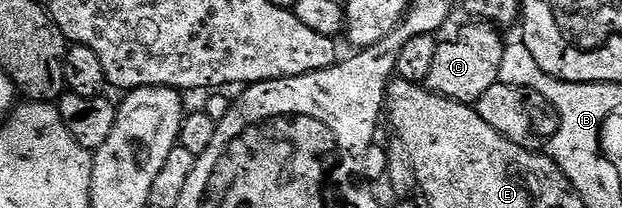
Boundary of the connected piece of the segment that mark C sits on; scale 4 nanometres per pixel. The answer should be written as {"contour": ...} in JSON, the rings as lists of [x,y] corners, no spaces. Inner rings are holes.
{"contour":[[[472,21],[469,24],[469,27],[457,33],[456,39],[448,39],[445,43],[443,40],[437,46],[434,66],[430,68],[426,86],[435,95],[472,105],[482,97],[482,93],[486,93],[486,89],[490,89],[490,85],[500,82],[502,53],[506,43],[500,40],[501,32],[495,26],[483,21]]]}

